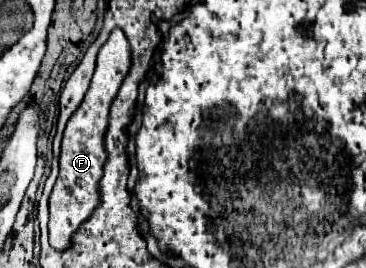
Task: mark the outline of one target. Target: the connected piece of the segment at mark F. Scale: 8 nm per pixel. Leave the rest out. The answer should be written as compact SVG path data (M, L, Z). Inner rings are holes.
M114 29L108 37L108 41L98 51L96 59L96 71L90 83L90 89L80 103L80 107L74 111L74 115L68 119L68 125L64 129L62 139L62 153L60 153L60 175L56 179L56 185L50 193L50 245L56 251L66 251L66 247L72 247L72 235L78 231L78 227L94 213L94 209L100 203L98 185L102 179L102 165L106 163L106 149L104 149L104 135L108 129L108 113L110 105L130 71L130 43L122 29Z

